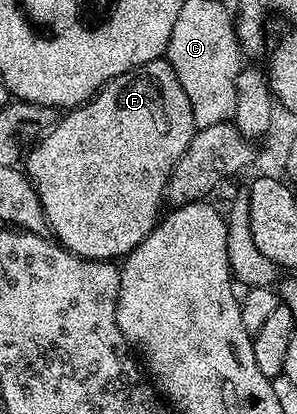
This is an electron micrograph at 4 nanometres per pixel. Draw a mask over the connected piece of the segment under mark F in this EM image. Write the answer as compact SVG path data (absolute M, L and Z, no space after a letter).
M164 58L151 60L143 64L142 67L135 68L133 72L127 72L118 78L114 78L110 83L104 85L96 95L90 97L85 104L80 105L79 108L65 111L56 123L31 145L32 153L28 156L28 168L26 167L26 175L32 181L32 185L36 187L36 192L40 196L51 235L55 237L60 247L87 260L116 262L125 256L129 256L160 223L162 219L160 204L162 208L166 200L168 179L178 162L178 158L182 158L182 154L186 154L186 146L190 146L192 136L197 130L194 114L191 113L191 102L178 80L178 75L167 59Z

